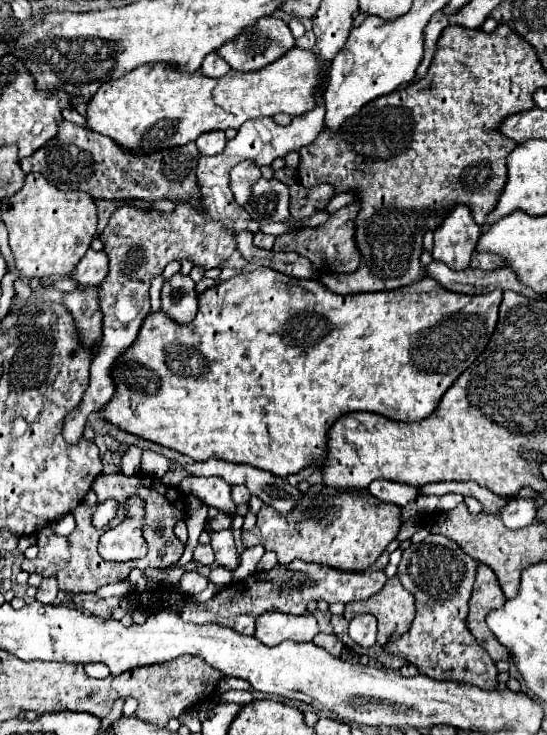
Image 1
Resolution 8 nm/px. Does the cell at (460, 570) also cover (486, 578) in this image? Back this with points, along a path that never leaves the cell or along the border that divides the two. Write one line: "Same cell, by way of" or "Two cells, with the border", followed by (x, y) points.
Two cells, with the border (480, 564), (477, 567), (475, 586), (469, 601), (467, 625), (473, 637), (485, 648), (485, 651), (489, 653), (491, 658)

